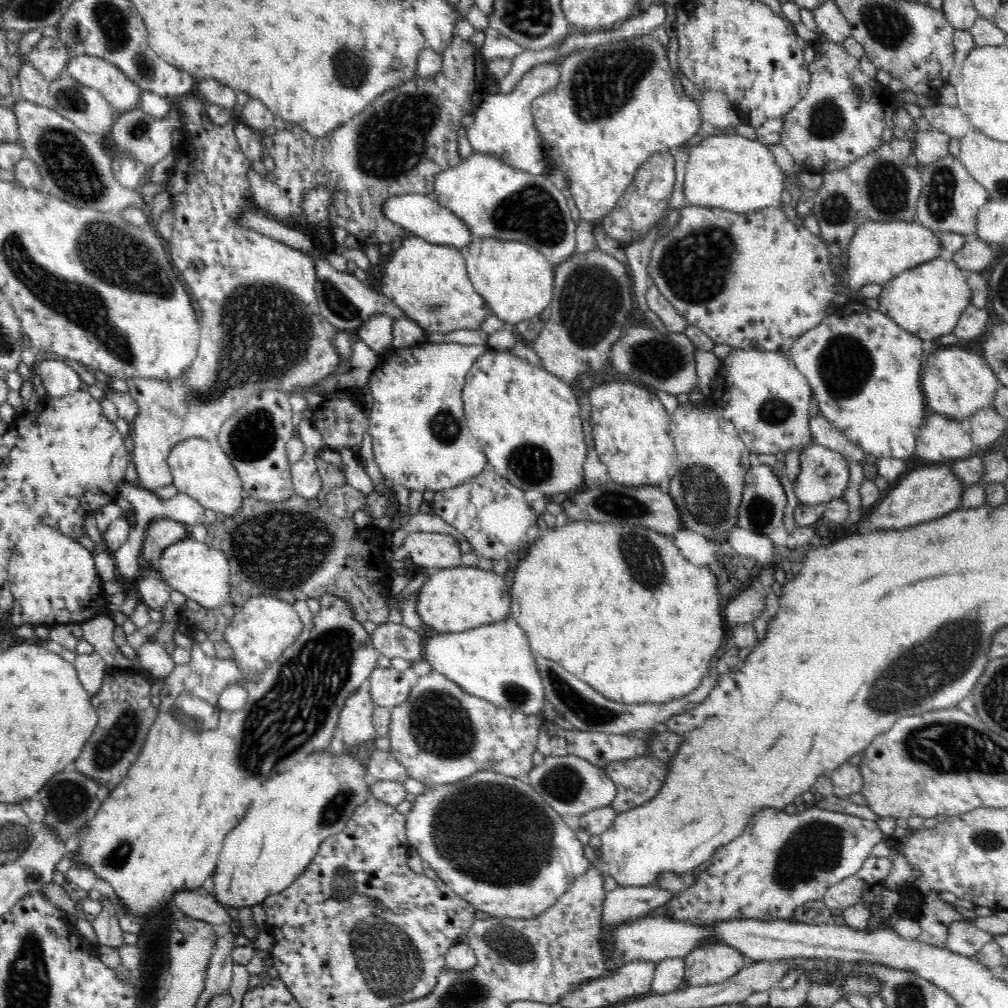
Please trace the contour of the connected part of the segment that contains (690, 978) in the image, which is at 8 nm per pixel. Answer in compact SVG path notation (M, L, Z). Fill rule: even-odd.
M708 943L685 956L684 980L689 986L715 985L742 970L744 962L745 956L731 946Z

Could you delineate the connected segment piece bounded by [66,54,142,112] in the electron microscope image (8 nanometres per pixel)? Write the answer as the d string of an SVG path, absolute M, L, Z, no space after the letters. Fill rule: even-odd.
M89 54L69 57L66 71L76 82L100 92L113 110L126 112L139 107L141 88L101 58Z

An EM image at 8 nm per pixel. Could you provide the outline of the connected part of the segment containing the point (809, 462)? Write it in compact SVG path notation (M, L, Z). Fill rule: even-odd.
M813 443L800 451L800 472L797 482L793 484L799 504L824 504L829 500L838 499L846 492L848 486L848 461L843 454L824 445Z

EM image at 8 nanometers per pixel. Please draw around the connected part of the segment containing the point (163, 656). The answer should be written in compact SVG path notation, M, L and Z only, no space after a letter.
M158 641L143 643L140 648L136 648L138 651L137 662L142 666L142 670L148 672L155 679L164 678L174 671L176 663L165 649L166 646Z

